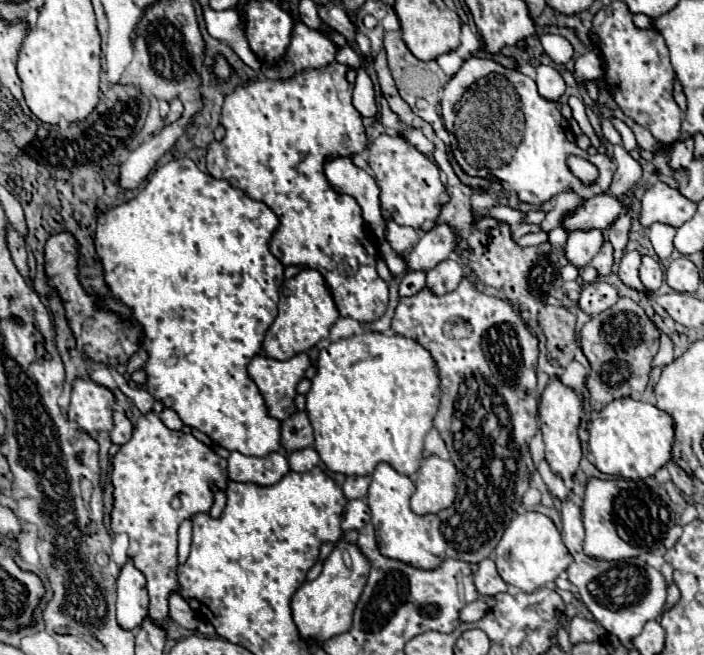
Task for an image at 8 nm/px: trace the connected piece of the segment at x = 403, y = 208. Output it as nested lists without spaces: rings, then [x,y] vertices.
[[[381,134],[369,146],[369,166],[381,190],[381,206],[399,226],[421,228],[427,220],[439,216],[441,206],[449,202],[449,194],[439,180],[439,168],[421,154],[407,138]]]

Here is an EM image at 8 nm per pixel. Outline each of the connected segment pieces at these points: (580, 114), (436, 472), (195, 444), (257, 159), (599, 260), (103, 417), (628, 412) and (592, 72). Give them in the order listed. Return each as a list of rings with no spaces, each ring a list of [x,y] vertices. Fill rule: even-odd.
[[[571,96],[571,98],[569,98],[569,106],[571,106],[571,110],[573,110],[573,118],[579,122],[579,126],[581,126],[581,130],[583,130],[583,134],[585,134],[591,142],[599,142],[597,134],[593,132],[593,128],[591,128],[591,124],[589,124],[589,120],[587,120],[583,100],[581,100],[581,98]]]
[[[429,456],[421,462],[415,492],[411,496],[411,510],[419,516],[437,514],[449,508],[457,496],[457,468],[451,460]]]
[[[155,412],[143,414],[133,430],[133,436],[127,444],[119,448],[119,452],[113,456],[113,486],[115,486],[115,504],[111,514],[111,530],[115,534],[125,532],[129,534],[129,556],[133,556],[133,562],[147,578],[147,592],[151,598],[149,616],[157,622],[163,622],[169,618],[167,610],[167,598],[171,592],[177,590],[177,528],[183,520],[193,516],[193,512],[209,512],[213,504],[213,492],[209,490],[209,482],[215,482],[221,490],[225,490],[227,484],[227,460],[217,456],[211,448],[201,444],[195,436],[185,432],[169,430]],[[173,496],[181,498],[181,508],[173,508],[171,500]]]
[[[331,62],[327,64],[325,68],[319,68],[319,70],[305,70],[301,74],[295,74],[293,78],[287,78],[287,80],[255,80],[255,82],[249,82],[245,86],[239,86],[233,94],[229,94],[225,98],[225,104],[223,104],[223,112],[221,112],[221,124],[225,128],[225,138],[223,142],[213,142],[209,146],[209,152],[207,152],[207,172],[213,176],[213,178],[223,178],[223,180],[229,180],[235,188],[243,190],[249,198],[253,200],[261,200],[265,202],[281,220],[281,226],[275,230],[273,238],[271,238],[271,252],[273,256],[277,256],[281,260],[283,266],[309,266],[309,268],[315,268],[323,274],[323,278],[327,280],[327,286],[331,288],[333,292],[333,298],[335,298],[335,304],[339,308],[339,314],[341,316],[347,316],[347,318],[353,318],[361,324],[369,324],[369,322],[375,322],[379,320],[385,310],[387,310],[387,302],[389,302],[389,290],[387,290],[387,282],[379,278],[377,270],[375,270],[375,264],[377,264],[377,246],[373,246],[373,238],[369,236],[367,228],[365,228],[365,222],[363,222],[363,216],[361,216],[361,208],[357,204],[357,200],[353,196],[347,196],[347,194],[339,194],[327,184],[325,180],[325,174],[323,174],[323,164],[325,160],[333,158],[333,156],[355,156],[355,154],[361,154],[367,150],[367,144],[365,144],[365,128],[361,124],[361,114],[353,108],[351,104],[351,84],[345,80],[345,72],[347,72],[347,66],[339,64],[339,62]]]
[[[609,240],[603,242],[601,250],[595,254],[595,258],[591,260],[591,264],[599,270],[599,276],[605,278],[607,274],[611,274],[611,268],[613,268],[613,246]]]
[[[75,380],[71,392],[71,404],[67,410],[69,420],[75,420],[79,430],[87,434],[111,432],[113,428],[113,404],[115,398],[109,388],[95,384],[93,380]]]
[[[619,398],[607,404],[589,422],[589,452],[593,464],[611,476],[629,480],[649,478],[671,460],[673,444],[673,418],[653,404],[633,398]]]
[[[589,50],[575,60],[573,78],[575,78],[575,82],[583,94],[585,94],[585,82],[597,80],[601,76],[603,76],[603,62],[595,50]]]

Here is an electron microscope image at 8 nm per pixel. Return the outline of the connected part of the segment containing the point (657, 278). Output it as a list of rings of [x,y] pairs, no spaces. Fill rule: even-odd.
[[[641,256],[641,282],[653,292],[659,290],[663,282],[663,268],[651,256]]]

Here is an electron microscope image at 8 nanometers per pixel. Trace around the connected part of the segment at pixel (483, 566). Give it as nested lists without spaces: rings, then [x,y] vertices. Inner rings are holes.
[[[485,558],[479,562],[479,568],[475,572],[475,588],[479,590],[481,596],[495,596],[497,592],[509,590],[509,586],[497,574],[495,562],[491,558]]]

